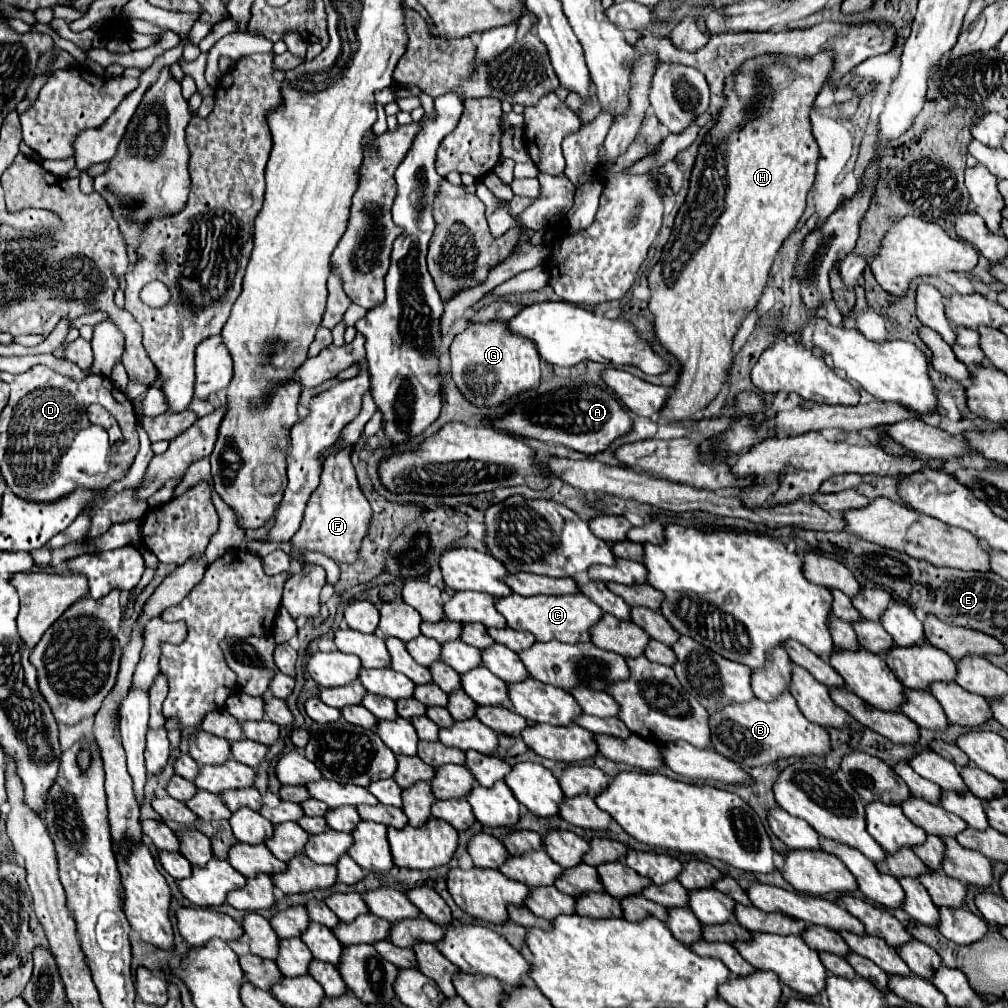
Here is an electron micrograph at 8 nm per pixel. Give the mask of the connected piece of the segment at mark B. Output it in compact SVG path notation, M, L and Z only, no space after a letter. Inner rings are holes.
M781 693L775 701L747 701L743 705L725 705L723 709L709 713L711 747L737 765L757 767L775 763L781 757L791 755L827 755L831 751L825 727L811 723L799 713L791 693Z

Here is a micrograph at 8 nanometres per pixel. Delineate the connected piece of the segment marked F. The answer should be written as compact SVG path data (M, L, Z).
M345 445L345 447L329 453L329 457L323 465L321 483L315 489L315 493L311 495L311 501L307 503L305 517L303 517L299 531L291 539L295 553L319 551L337 563L355 561L355 557L359 553L359 545L361 545L363 535L367 533L367 525L371 521L371 505L365 499L363 491L359 489L355 469L351 465L351 453L353 453L353 445Z

